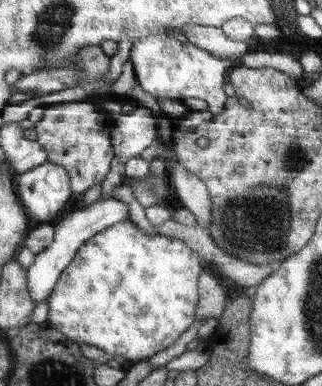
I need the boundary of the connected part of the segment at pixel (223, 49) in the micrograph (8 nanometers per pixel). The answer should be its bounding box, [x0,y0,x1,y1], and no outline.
[181,24,250,58]

